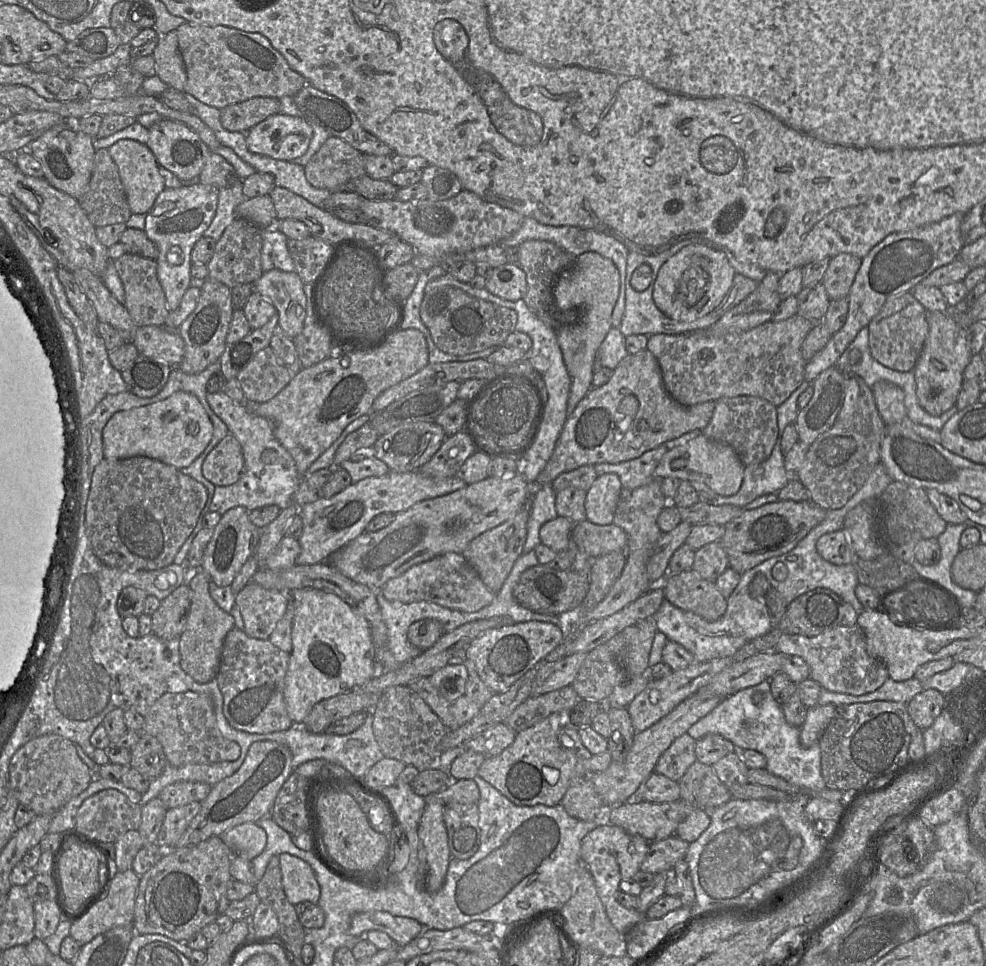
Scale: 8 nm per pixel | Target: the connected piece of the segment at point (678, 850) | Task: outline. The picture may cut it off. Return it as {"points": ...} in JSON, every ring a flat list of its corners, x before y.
{"points":[[676,835,650,844,640,870,652,874,671,872,675,864,685,858,689,844]]}

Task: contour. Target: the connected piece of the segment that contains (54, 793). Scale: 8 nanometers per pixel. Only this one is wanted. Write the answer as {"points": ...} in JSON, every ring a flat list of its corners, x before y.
{"points":[[56,734,32,739,19,748,9,764,10,789,19,804,38,815,54,815,92,781,92,773,80,759,74,743]]}

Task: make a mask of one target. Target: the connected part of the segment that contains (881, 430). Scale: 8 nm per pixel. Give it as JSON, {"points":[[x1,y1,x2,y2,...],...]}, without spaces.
{"points":[[856,377,859,384,859,398,854,413,843,420,836,419,833,426,822,433,810,446,801,468,794,474,809,491,810,501,825,510,839,509,863,486,870,472,880,462,881,442,886,431,874,400,873,392,862,378]]}

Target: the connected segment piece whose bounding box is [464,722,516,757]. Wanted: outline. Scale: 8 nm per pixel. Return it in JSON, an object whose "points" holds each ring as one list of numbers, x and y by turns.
{"points":[[505,722,499,723,464,743,471,749,486,757,496,756,510,746,515,740,516,732]]}

